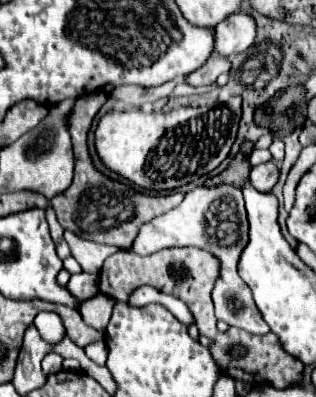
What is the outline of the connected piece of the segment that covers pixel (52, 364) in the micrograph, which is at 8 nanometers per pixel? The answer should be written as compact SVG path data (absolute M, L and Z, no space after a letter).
M47 353L43 357L43 373L45 375L51 375L51 373L61 371L61 363L63 363L63 359L57 353Z

